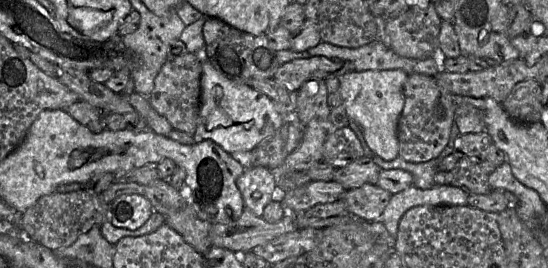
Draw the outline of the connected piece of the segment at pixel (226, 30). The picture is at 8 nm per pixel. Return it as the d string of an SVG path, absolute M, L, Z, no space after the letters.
M206 17L203 37L207 60L221 75L233 82L249 85L256 79L273 79L280 66L277 51L269 46L266 35L255 36L215 17Z

